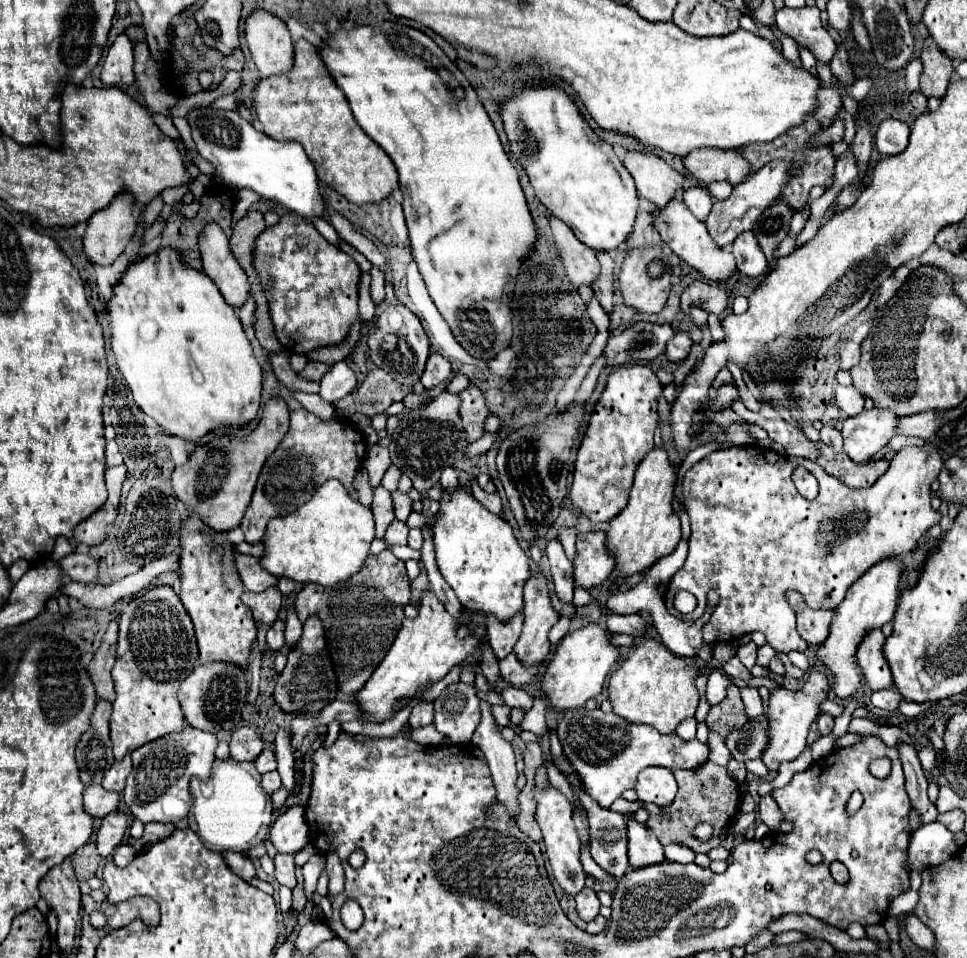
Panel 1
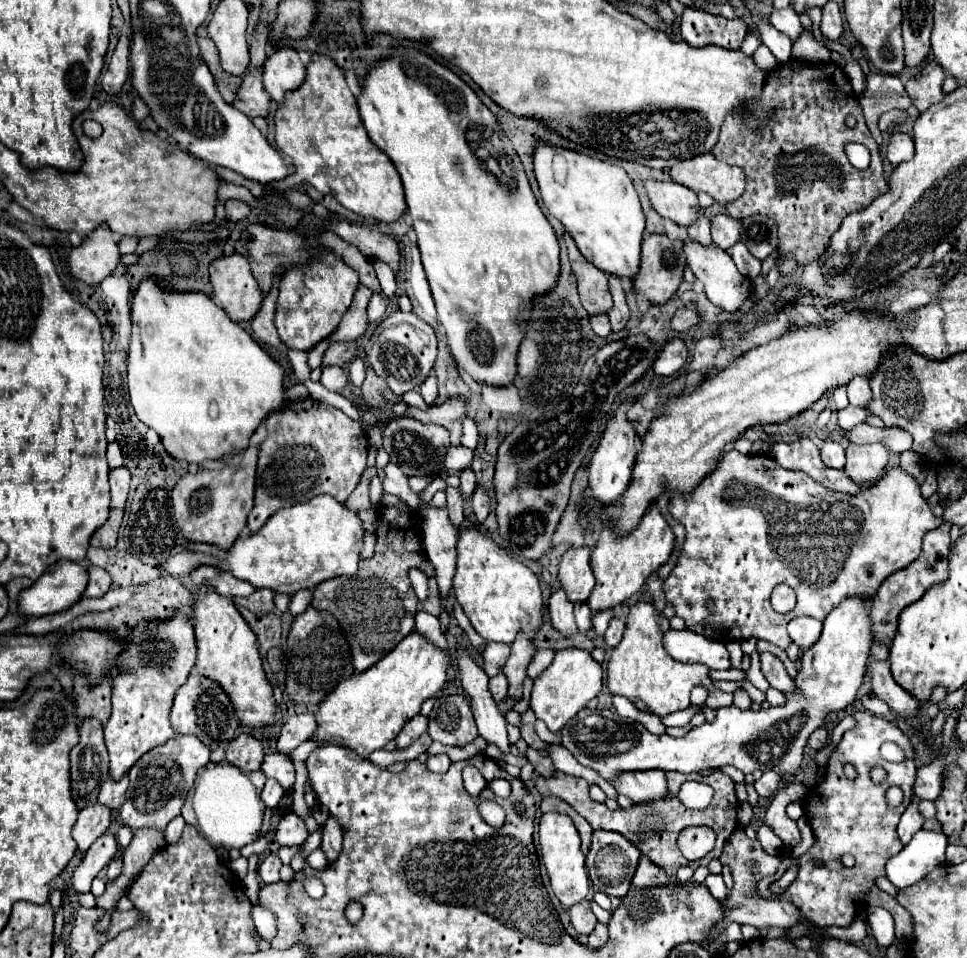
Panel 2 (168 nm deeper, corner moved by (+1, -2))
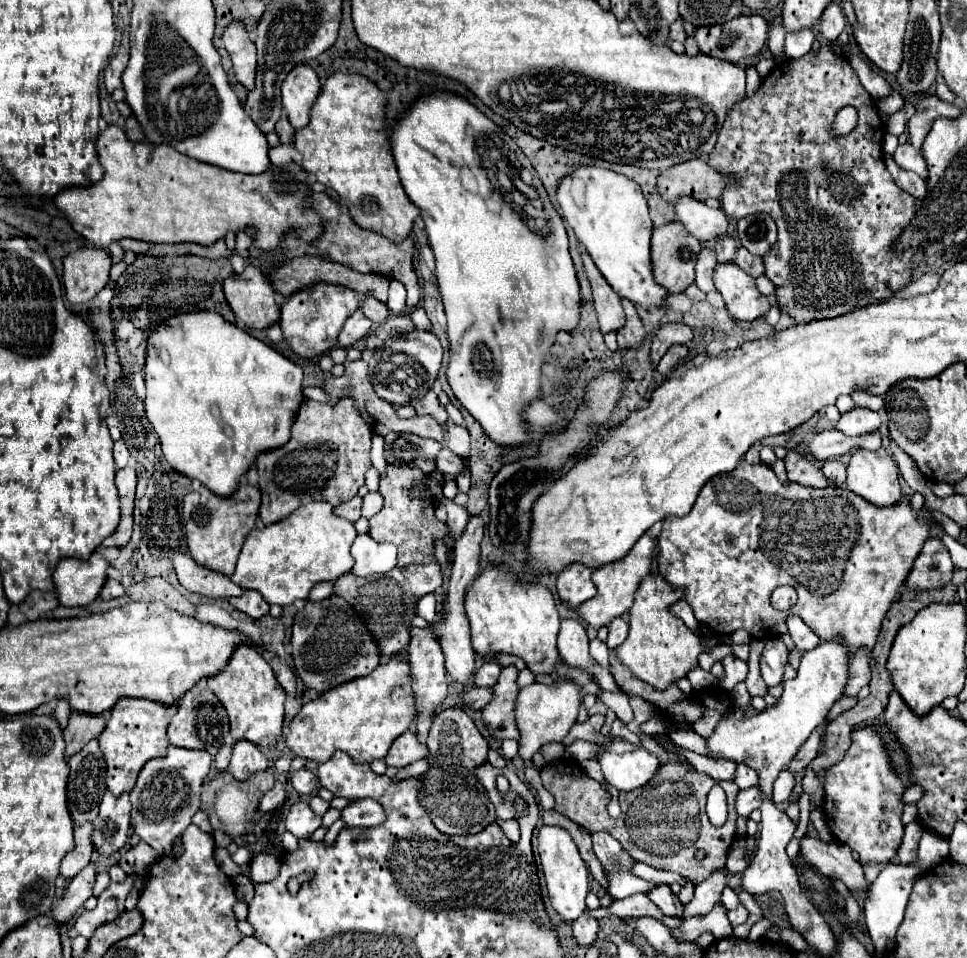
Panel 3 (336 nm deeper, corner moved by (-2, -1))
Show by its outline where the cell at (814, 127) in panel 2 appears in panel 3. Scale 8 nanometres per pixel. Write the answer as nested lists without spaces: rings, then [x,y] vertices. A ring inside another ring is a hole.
[[[823,45],[817,55],[807,53],[799,59],[785,59],[777,63],[769,77],[761,83],[759,91],[753,97],[739,101],[723,123],[717,145],[709,155],[709,165],[721,175],[729,177],[729,183],[721,195],[721,207],[727,217],[735,221],[761,211],[775,219],[779,237],[775,247],[763,255],[765,275],[775,285],[779,309],[795,323],[845,315],[871,303],[885,301],[895,291],[905,289],[911,283],[911,257],[915,257],[917,249],[905,249],[901,255],[895,255],[893,245],[915,217],[915,199],[899,189],[887,171],[883,157],[883,137],[883,121],[869,93],[863,89],[849,61],[843,55],[837,55],[829,45]],[[843,105],[857,109],[857,129],[845,137],[833,137],[829,127],[835,119],[835,113]],[[829,177],[829,189],[821,189],[819,183]],[[825,223],[845,231],[847,235],[817,237]]]

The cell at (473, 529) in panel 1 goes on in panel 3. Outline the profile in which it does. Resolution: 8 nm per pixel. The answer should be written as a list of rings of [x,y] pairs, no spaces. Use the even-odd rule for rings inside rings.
[[[489,565],[471,585],[465,599],[467,617],[471,623],[471,647],[485,659],[495,659],[497,653],[517,655],[525,661],[533,675],[551,673],[557,653],[559,613],[551,591],[541,583],[521,583],[517,573],[507,567]]]

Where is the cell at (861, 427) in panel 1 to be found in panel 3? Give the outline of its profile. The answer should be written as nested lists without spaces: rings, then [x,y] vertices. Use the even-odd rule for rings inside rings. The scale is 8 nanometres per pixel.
[[[883,447],[877,451],[859,449],[851,455],[847,465],[847,489],[877,507],[893,507],[903,497],[899,469]]]

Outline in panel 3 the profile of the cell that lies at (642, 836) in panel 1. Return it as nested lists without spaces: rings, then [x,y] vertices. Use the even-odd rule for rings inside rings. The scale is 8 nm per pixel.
[[[657,885],[647,897],[663,911],[663,915],[667,915],[667,917],[681,917],[683,915],[681,901],[667,885]]]

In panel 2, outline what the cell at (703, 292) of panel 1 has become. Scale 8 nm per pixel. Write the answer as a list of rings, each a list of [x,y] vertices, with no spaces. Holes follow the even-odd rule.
[[[690,302],[688,306],[676,310],[676,314],[674,314],[674,318],[672,318],[672,328],[678,330],[678,332],[682,332],[682,330],[688,330],[690,326],[698,324],[700,320],[702,320],[702,318],[700,318],[700,312],[698,312],[696,304]]]

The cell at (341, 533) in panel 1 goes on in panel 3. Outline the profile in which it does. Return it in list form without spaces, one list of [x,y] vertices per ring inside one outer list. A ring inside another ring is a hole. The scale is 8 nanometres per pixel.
[[[307,503],[301,505],[297,511],[293,511],[287,519],[267,525],[263,529],[253,529],[251,535],[245,539],[243,549],[237,559],[235,573],[231,575],[231,581],[237,583],[241,589],[255,589],[263,595],[263,599],[269,605],[293,605],[297,599],[307,599],[309,591],[319,581],[335,581],[341,575],[349,573],[355,565],[349,549],[353,545],[357,531],[353,523],[347,523],[345,519],[339,519],[333,515],[333,507],[329,503]]]

